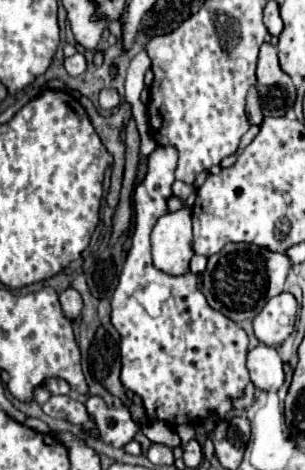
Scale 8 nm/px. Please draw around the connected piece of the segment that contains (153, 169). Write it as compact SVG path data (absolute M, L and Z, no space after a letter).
M156 146L156 150L148 156L148 170L144 180L134 188L134 234L118 286L112 296L112 324L122 336L122 384L144 400L144 408L152 420L170 420L172 426L178 426L190 422L190 418L204 418L212 410L216 410L224 418L232 410L230 400L242 396L242 390L250 382L250 376L246 368L246 332L224 314L208 306L204 294L196 286L198 282L192 272L184 276L168 276L156 270L152 264L150 232L156 220L170 212L166 200L172 196L172 184L176 180L174 170L176 148Z

